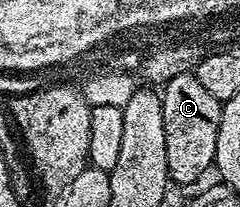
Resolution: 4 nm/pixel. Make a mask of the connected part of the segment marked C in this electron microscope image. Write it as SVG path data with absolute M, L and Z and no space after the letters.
M194 72L177 75L162 86L165 115L165 159L167 176L179 185L191 185L215 164L217 131L221 127L223 106L209 95L195 78Z

